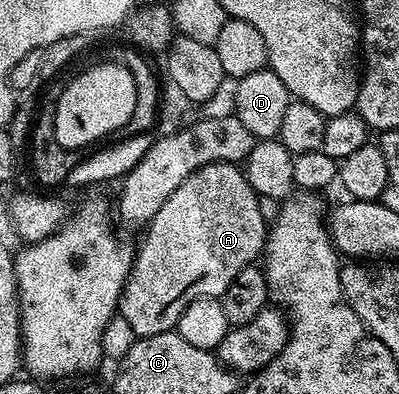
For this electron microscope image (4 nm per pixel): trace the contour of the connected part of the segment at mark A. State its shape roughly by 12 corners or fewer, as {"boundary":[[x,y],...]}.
{"boundary":[[244,169],[169,194],[119,299],[136,337],[172,331],[260,259]]}

